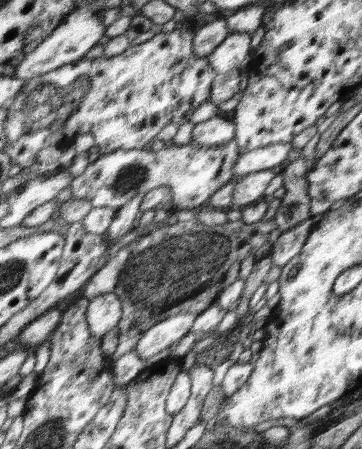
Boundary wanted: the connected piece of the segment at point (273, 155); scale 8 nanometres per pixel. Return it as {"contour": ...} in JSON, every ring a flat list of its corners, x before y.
{"contour":[[277,143,239,154,233,166,233,179,237,181,262,169,280,170,287,164,287,157,293,148,291,143]]}

